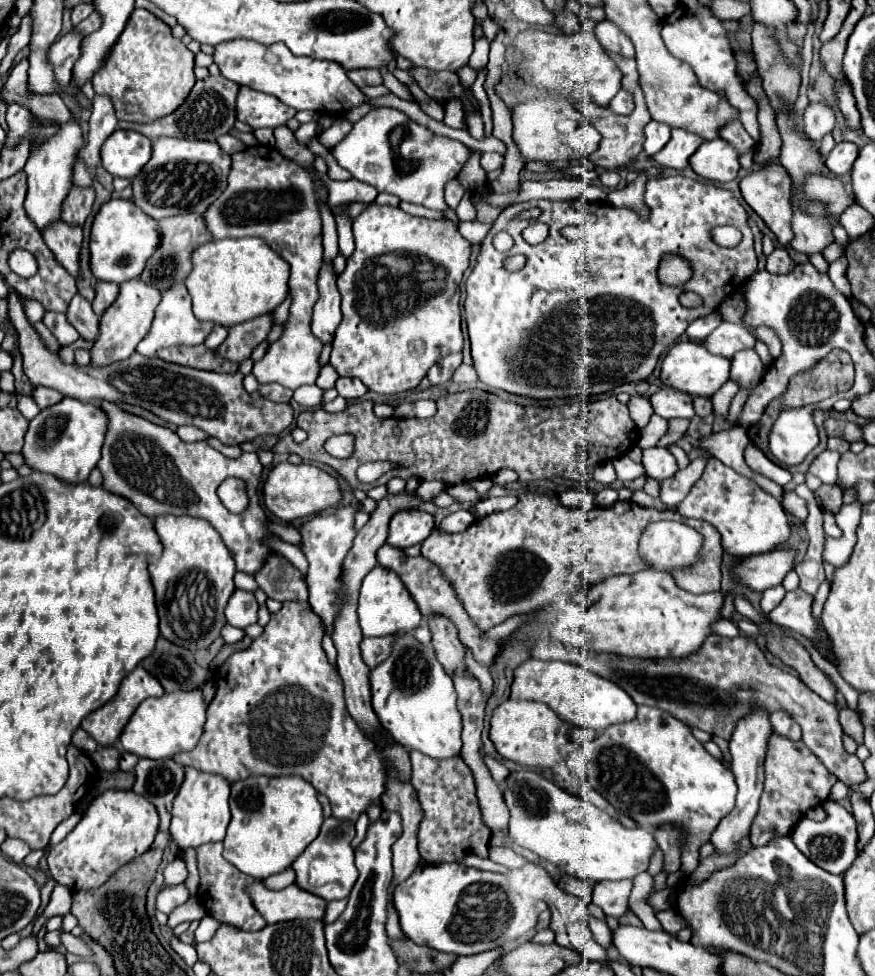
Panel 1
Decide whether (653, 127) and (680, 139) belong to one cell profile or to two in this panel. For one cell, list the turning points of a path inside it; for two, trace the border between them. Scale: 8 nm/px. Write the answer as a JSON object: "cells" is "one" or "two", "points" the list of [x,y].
{"cells":"two","points":[[651,157],[654,156],[657,152],[659,152],[659,150],[661,150],[663,146],[666,146],[669,143],[670,133],[672,129]]}

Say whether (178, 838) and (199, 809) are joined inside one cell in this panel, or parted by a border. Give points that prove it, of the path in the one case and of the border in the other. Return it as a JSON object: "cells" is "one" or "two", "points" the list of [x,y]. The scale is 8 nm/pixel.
{"cells":"one","points":[[186,838]]}

